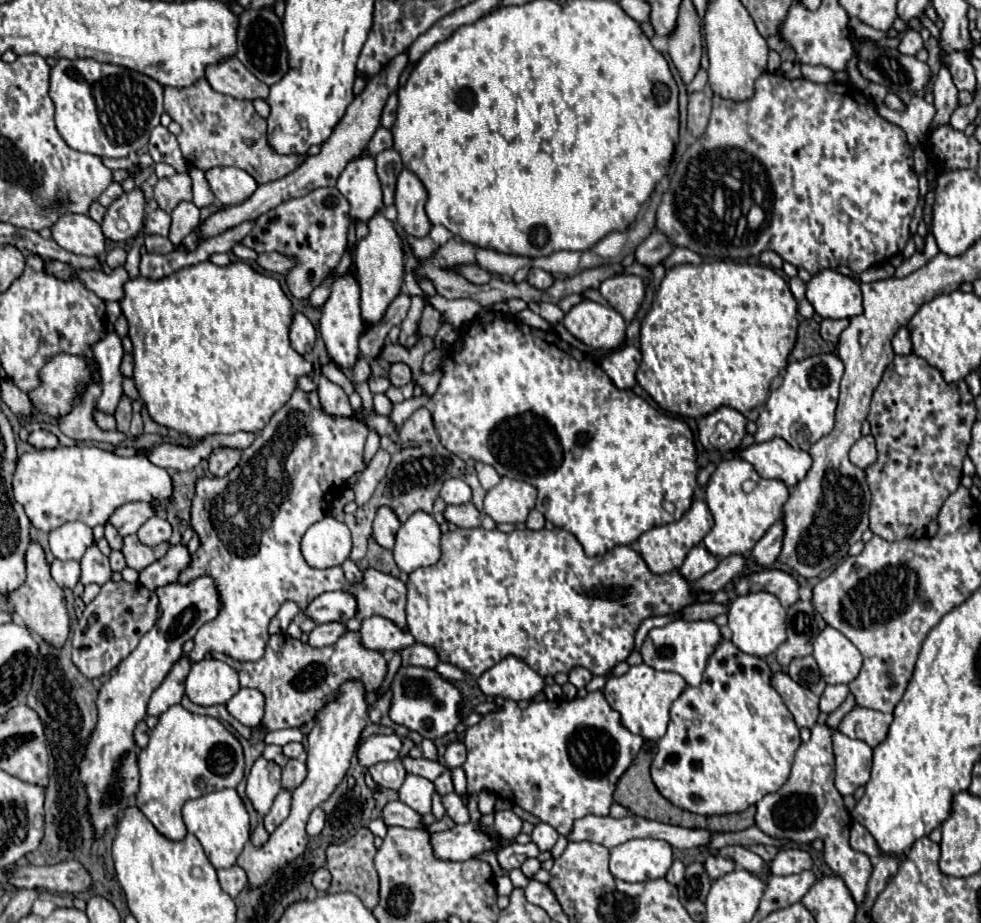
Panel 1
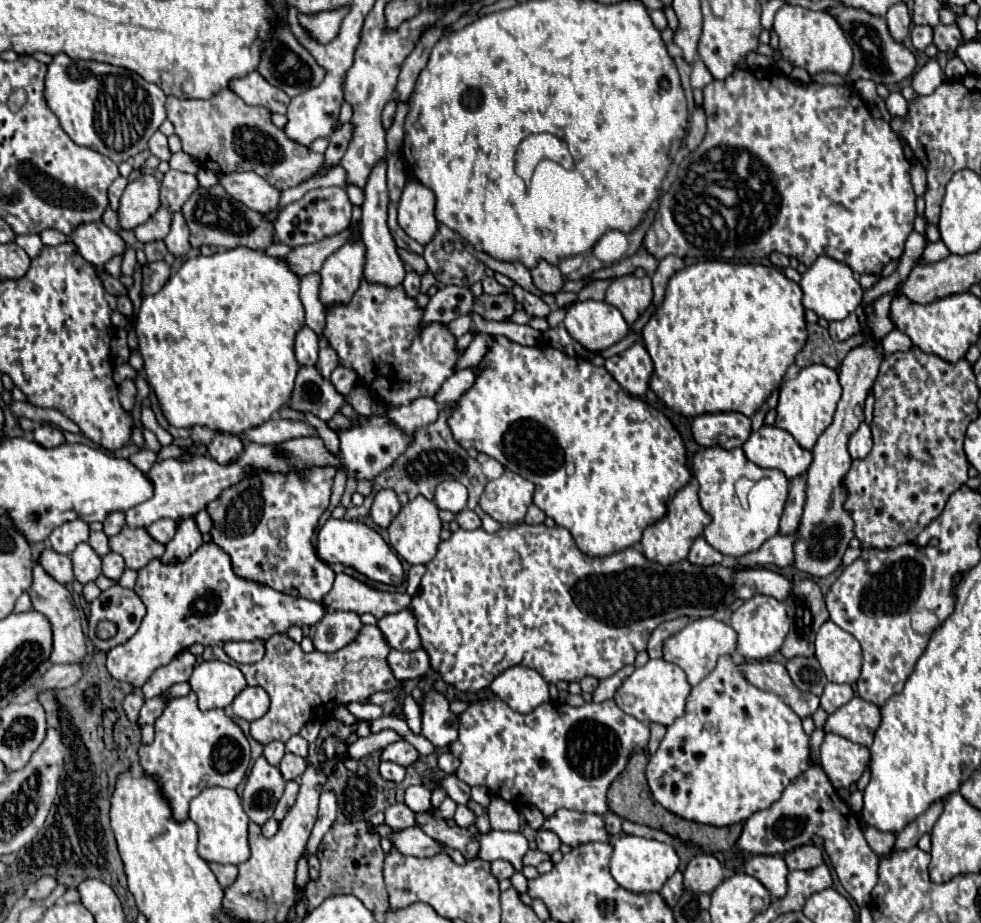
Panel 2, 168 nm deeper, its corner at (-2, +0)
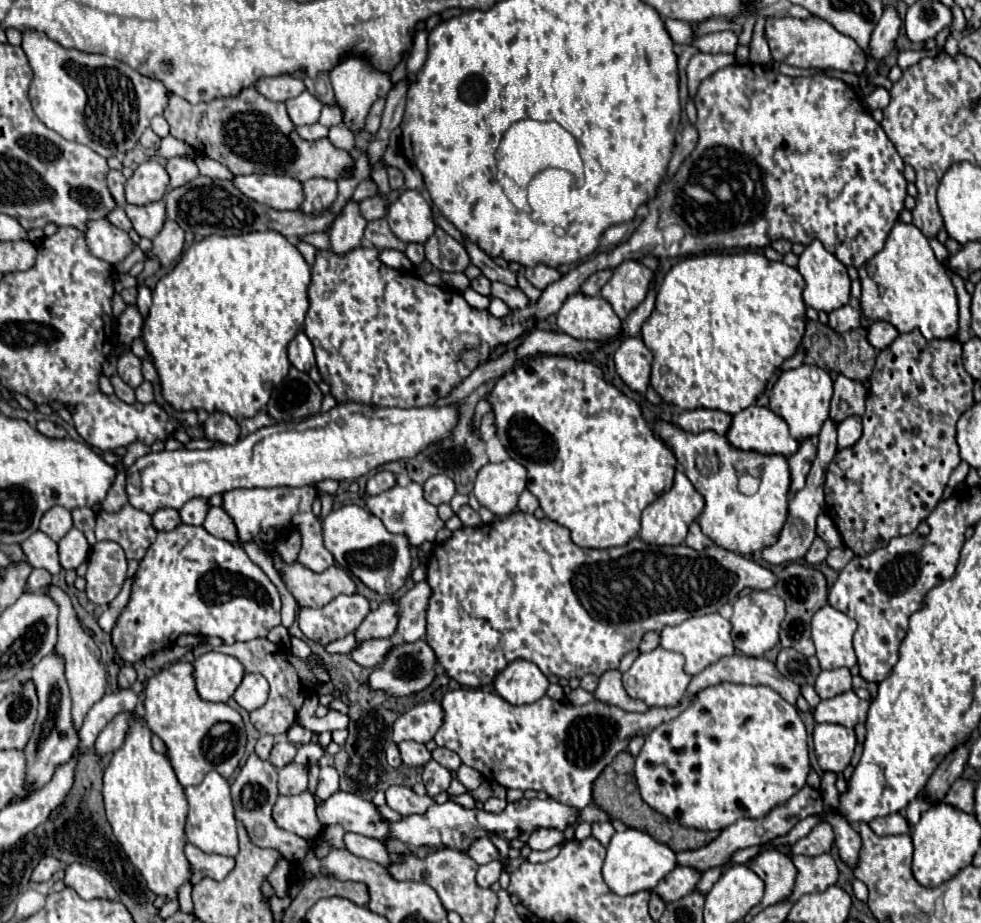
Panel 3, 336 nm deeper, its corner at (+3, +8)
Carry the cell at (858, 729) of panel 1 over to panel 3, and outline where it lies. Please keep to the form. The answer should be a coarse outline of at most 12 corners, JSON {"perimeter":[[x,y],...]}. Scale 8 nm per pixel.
{"perimeter":[[852,690],[822,700],[814,720],[854,728],[870,700]]}

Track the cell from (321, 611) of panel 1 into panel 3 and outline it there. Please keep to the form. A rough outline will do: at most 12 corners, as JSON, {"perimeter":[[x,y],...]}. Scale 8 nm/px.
{"perimeter":[[158,532],[110,632],[136,664],[180,634],[280,626],[280,592],[240,546]]}

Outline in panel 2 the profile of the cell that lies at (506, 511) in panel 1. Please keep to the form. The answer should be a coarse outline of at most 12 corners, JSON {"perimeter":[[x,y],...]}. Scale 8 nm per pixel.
{"perimeter":[[507,470],[479,506],[503,524],[523,522],[535,486]]}

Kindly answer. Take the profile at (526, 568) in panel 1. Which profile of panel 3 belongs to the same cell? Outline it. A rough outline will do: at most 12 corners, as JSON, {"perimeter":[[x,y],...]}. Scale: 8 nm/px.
{"perimeter":[[526,512],[434,544],[450,678],[618,668],[772,570],[710,546],[580,548]]}

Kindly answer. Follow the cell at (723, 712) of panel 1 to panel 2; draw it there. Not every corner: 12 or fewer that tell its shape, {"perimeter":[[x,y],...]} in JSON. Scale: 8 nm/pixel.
{"perimeter":[[733,656],[649,758],[675,816],[733,826],[809,768],[801,718]]}

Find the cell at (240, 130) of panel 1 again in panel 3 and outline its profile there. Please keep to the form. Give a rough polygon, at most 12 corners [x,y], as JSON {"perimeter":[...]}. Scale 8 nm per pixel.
{"perimeter":[[256,88],[190,104],[170,134],[232,174],[336,180],[350,154],[302,140]]}

